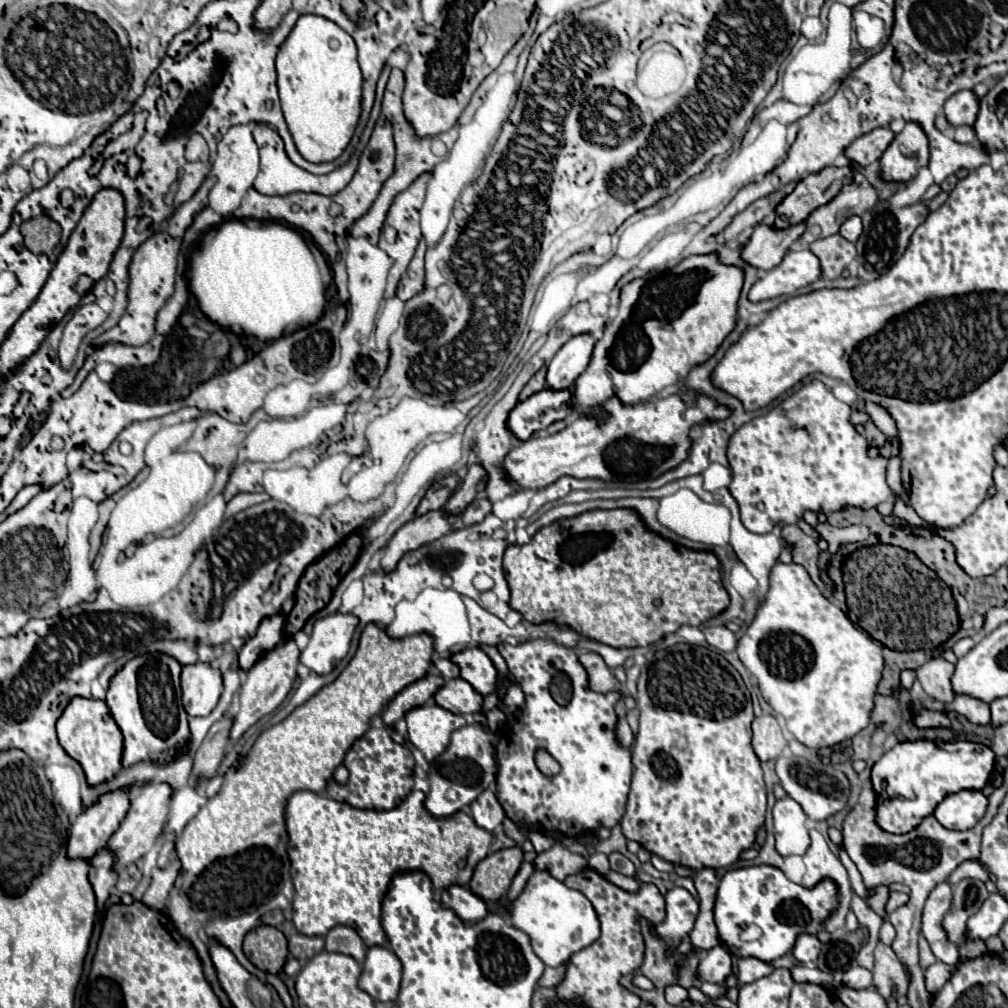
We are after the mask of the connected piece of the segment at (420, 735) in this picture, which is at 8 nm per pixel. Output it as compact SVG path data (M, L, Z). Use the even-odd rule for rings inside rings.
M433 703L411 709L405 715L405 721L409 741L425 755L429 763L447 749L451 733L465 725L463 715L453 715Z

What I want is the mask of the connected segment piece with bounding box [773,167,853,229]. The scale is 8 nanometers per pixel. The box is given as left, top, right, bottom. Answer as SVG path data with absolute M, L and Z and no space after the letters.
M825 167L825 169L821 169L819 173L807 175L807 177L801 179L801 181L795 185L795 189L775 207L777 219L775 219L775 223L773 223L773 229L785 229L785 227L789 227L789 225L797 225L797 223L805 221L807 215L809 215L813 209L817 209L817 207L829 203L829 201L841 191L841 187L843 187L845 183L851 183L851 181L853 181L853 171L851 171L851 167Z

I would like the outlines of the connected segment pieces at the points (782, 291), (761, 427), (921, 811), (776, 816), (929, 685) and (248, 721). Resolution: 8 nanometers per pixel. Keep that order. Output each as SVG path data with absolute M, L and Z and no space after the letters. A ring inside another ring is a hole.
M787 251L783 261L767 271L749 291L747 299L757 303L781 295L793 295L797 289L811 285L821 277L819 259L809 251Z
M813 379L769 413L739 427L731 435L727 457L733 471L729 491L739 503L741 521L775 521L775 525L799 523L805 511L835 513L845 507L871 509L887 501L893 495L885 481L887 459L869 457L871 445L861 433L855 431L849 417L851 407L839 401L819 379Z
M901 741L889 749L871 771L877 791L877 823L889 833L909 833L951 793L963 789L983 789L995 771L995 753L971 741ZM887 795L895 795L887 799Z
M783 797L777 799L773 807L773 823L775 823L775 839L777 851L785 855L803 855L809 849L809 833L807 833L807 815L801 805Z
M935 657L917 669L917 679L931 699L951 703L955 699L955 693L951 689L953 673L955 673L954 664L943 657Z
M285 639L281 645L277 645L273 651L269 651L261 661L257 661L249 669L247 681L241 685L241 693L239 693L239 711L235 713L231 729L229 729L231 741L237 741L263 715L275 711L283 703L293 681L297 679L297 665L299 665L299 649L293 639Z

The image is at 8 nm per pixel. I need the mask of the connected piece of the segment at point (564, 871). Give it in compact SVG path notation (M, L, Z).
M555 843L549 851L537 855L533 865L535 865L537 871L547 871L555 879L563 881L567 875L581 871L587 865L587 859L583 855L579 855L579 853L569 851L561 843Z

